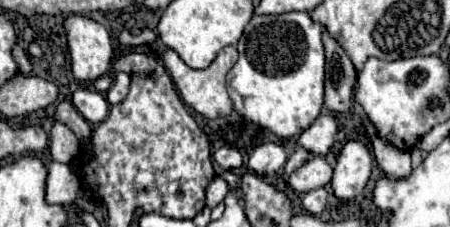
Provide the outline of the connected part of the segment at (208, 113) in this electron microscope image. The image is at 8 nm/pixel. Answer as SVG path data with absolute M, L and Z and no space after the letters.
M227 45L225 49L221 49L217 59L207 69L191 69L191 67L187 67L183 63L183 59L171 49L165 51L163 63L165 63L165 69L171 75L175 87L177 87L177 91L179 91L179 95L185 101L187 107L191 107L193 111L197 111L199 115L203 115L207 119L225 117L225 115L229 115L233 111L233 103L231 103L231 99L227 95L227 89L225 89L225 75L237 63L237 49L233 45Z

